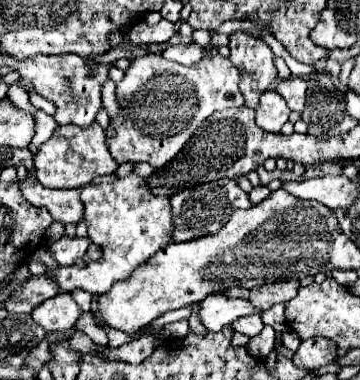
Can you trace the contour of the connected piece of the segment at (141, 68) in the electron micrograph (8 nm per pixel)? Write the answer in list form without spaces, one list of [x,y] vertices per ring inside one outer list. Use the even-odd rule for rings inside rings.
[[[145,55],[133,59],[131,67],[125,71],[125,77],[121,83],[117,83],[117,103],[121,107],[119,117],[109,123],[107,133],[107,147],[117,163],[133,161],[133,163],[149,163],[153,167],[165,167],[191,139],[195,129],[215,111],[223,111],[229,107],[241,107],[243,95],[239,91],[241,73],[231,63],[231,59],[225,59],[221,55],[213,59],[201,59],[195,65],[179,65],[173,61],[167,61],[159,55]]]

